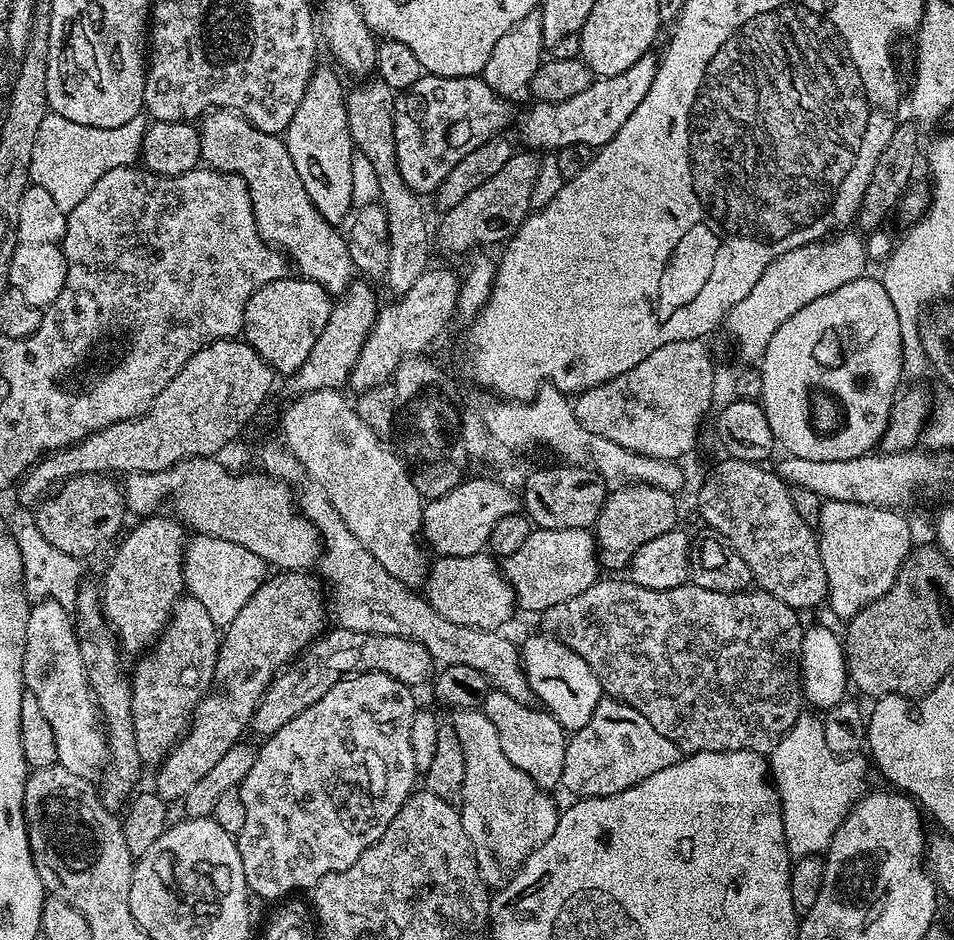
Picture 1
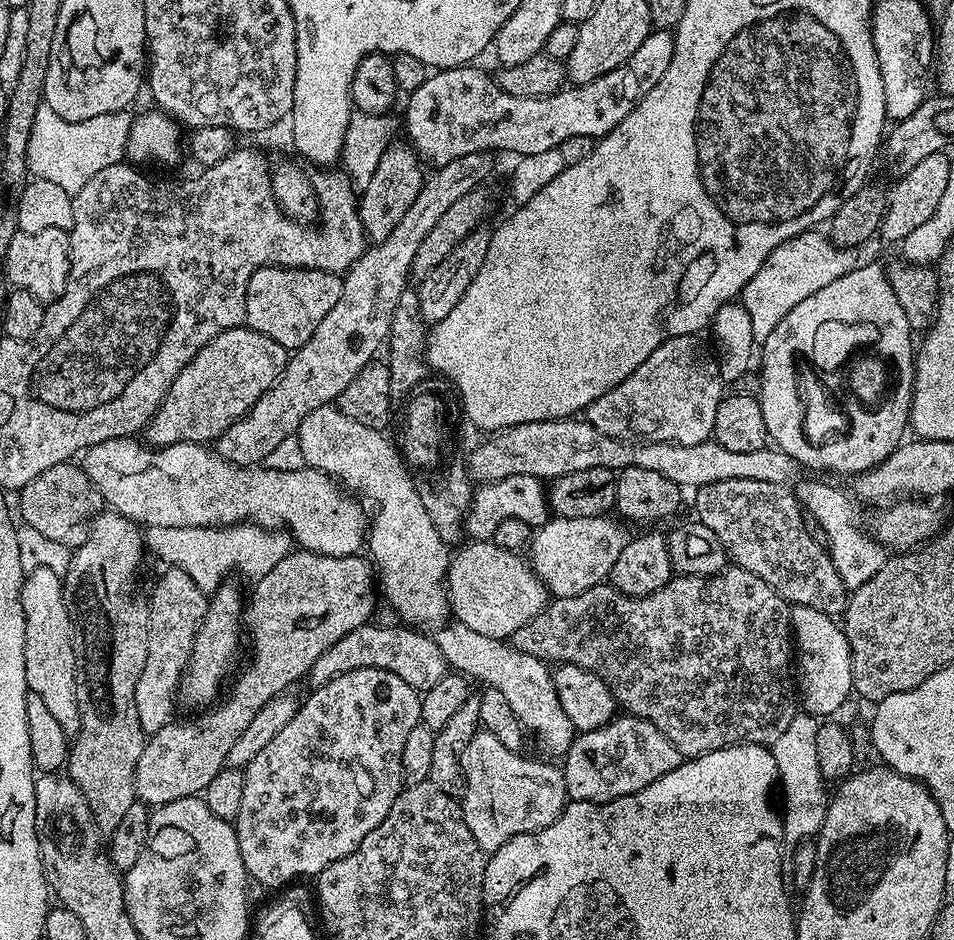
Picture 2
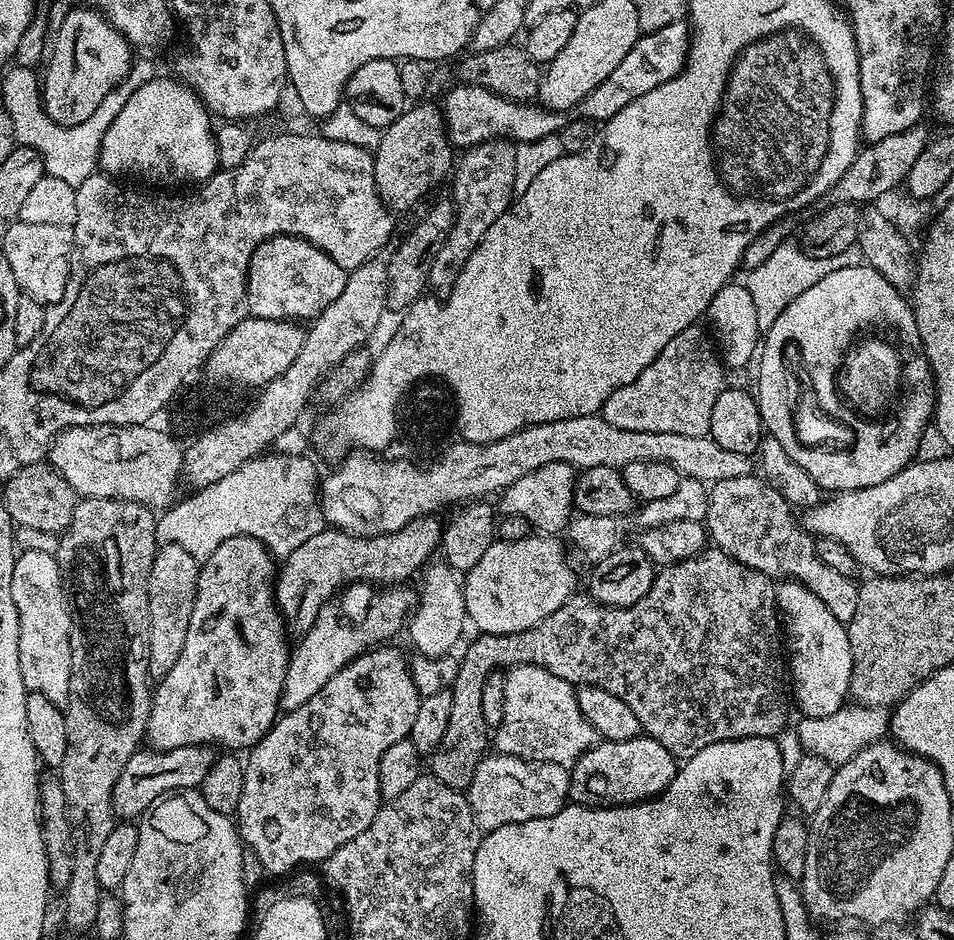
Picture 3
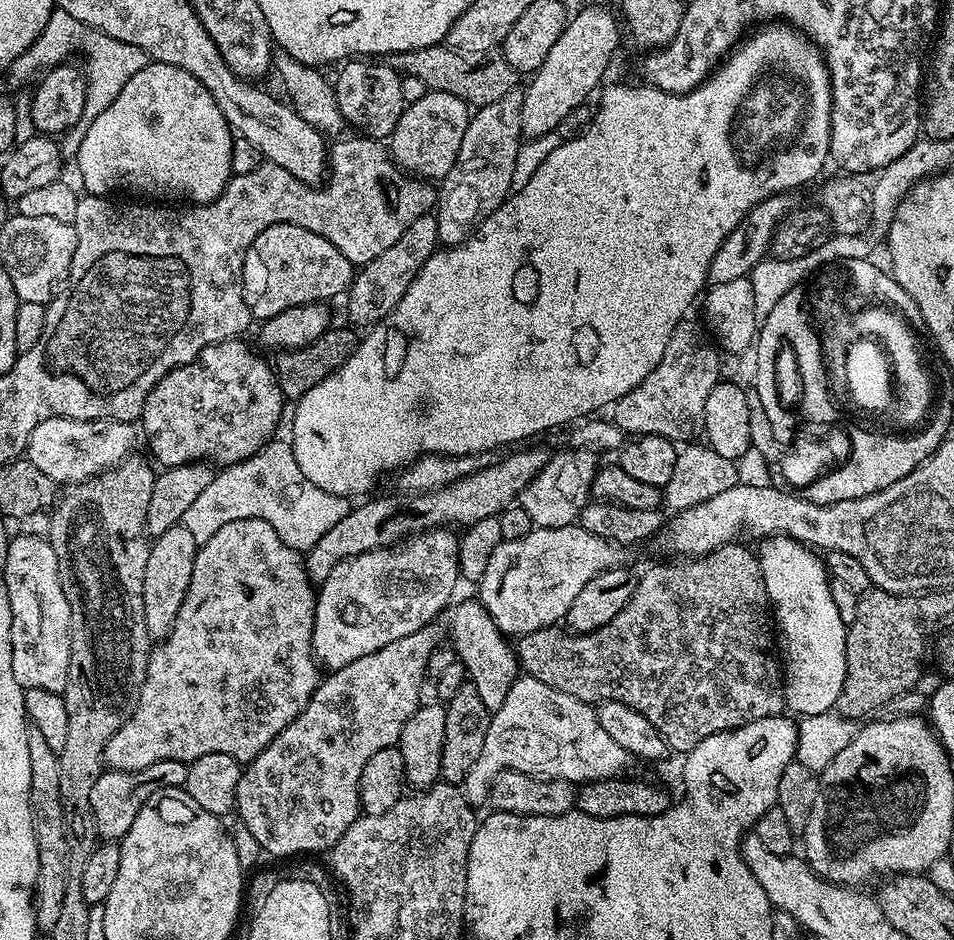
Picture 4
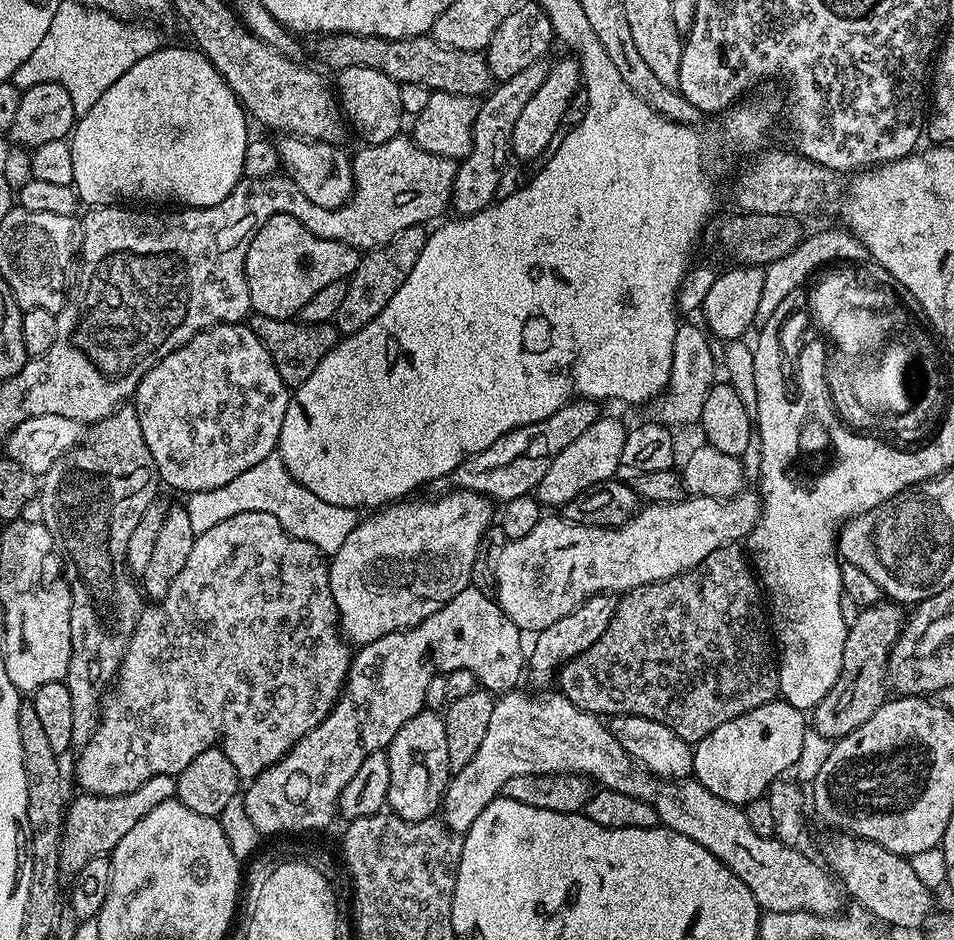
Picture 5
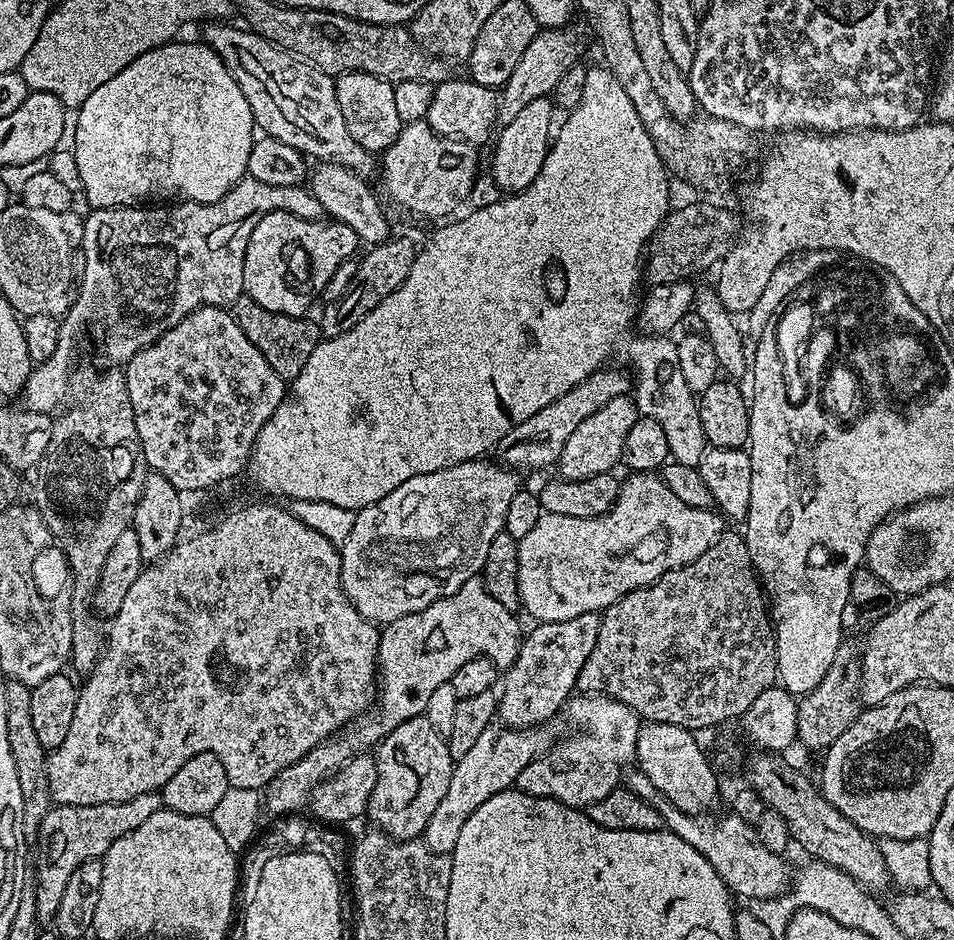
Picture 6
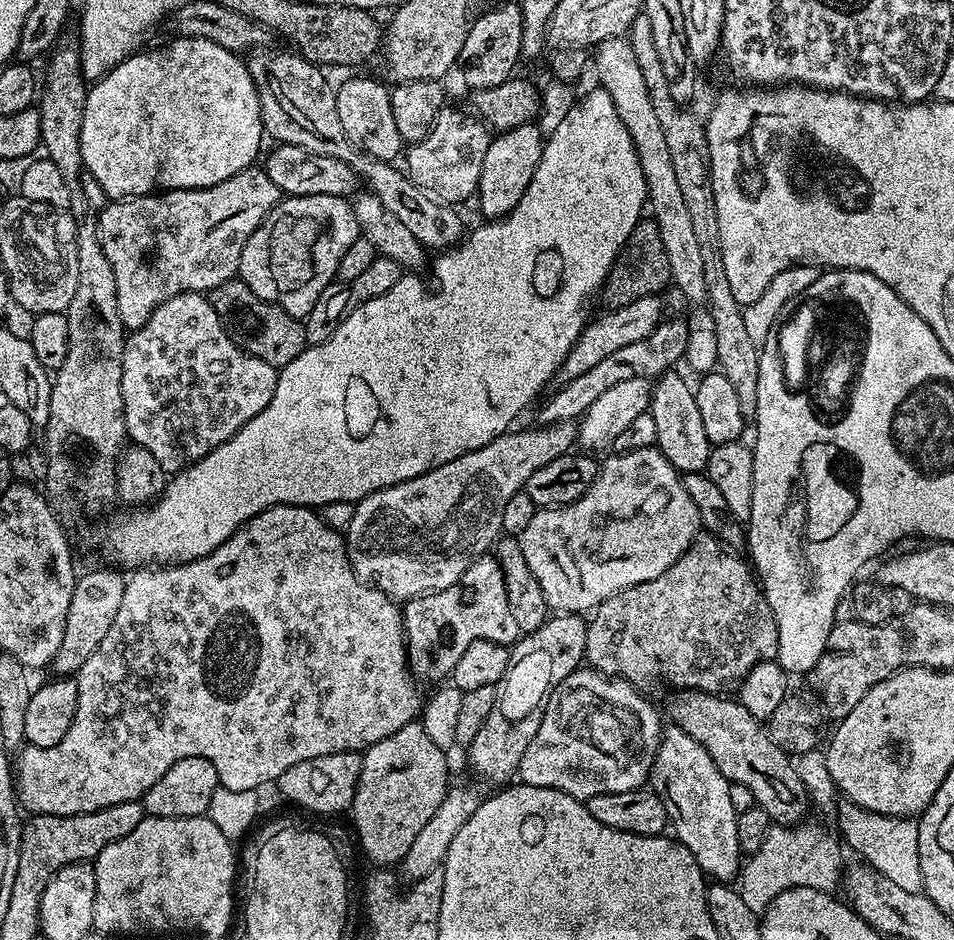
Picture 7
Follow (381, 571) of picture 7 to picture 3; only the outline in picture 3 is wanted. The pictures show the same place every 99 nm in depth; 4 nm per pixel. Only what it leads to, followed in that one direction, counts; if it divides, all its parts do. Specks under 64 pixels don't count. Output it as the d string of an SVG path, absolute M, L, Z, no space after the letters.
M357 582L343 589L339 600L340 604L329 602L320 609L318 618L299 637L300 645L291 649L280 699L284 712L293 712L298 710L298 706L310 702L310 698L314 698L314 694L318 694L318 690L338 674L338 670L358 659L363 652L391 641L388 639L399 632L401 635L414 608L414 592L408 586L388 586L377 590L371 583Z

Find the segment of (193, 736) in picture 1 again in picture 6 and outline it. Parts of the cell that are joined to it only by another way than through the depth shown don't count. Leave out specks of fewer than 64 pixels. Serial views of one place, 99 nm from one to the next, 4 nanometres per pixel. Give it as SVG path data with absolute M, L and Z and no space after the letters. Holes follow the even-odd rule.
M605 366L600 371L590 374L590 378L586 378L582 382L578 382L578 386L574 386L570 390L566 390L566 394L562 394L562 398L554 398L554 402L550 402L550 406L542 406L542 410L538 410L538 414L533 414L531 418L526 418L526 422L518 422L518 426L514 426L496 445L494 452L509 469L521 470L520 468L548 468L557 463L562 454L562 446L566 446L566 441L570 439L570 434L574 434L574 430L578 430L578 426L582 422L586 422L586 418L590 418L590 414L594 414L597 410L602 410L602 406L606 406L606 402L610 402L613 398L629 395L630 392L630 376L627 371L619 372L613 366ZM160 792L138 794L138 798L130 798L126 802L99 804L98 806L66 806L56 804L48 809L46 818L40 824L38 840L48 847L48 857L44 864L36 868L36 916L42 922L55 921L58 902L62 902L62 890L66 890L66 882L70 882L70 874L82 866L87 860L103 858L118 838L130 834L130 830L138 830L142 822L150 818L150 814L160 811L162 796Z

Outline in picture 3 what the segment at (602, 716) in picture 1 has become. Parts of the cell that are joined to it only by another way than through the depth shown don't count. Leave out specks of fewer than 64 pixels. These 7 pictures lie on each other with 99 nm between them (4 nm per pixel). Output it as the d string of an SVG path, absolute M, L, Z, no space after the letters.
M641 734L632 740L601 739L571 765L572 777L566 781L566 787L573 804L584 804L587 808L617 808L623 804L643 804L646 800L654 799L668 789L677 771L676 757L672 756L670 750L666 750L666 746L662 746L662 742L658 742L653 736Z

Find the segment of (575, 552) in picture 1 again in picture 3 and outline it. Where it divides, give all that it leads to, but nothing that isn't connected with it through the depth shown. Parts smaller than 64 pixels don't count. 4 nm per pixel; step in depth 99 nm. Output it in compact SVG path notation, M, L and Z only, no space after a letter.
M681 479L678 490L667 498L654 498L641 503L631 514L626 516L585 516L573 515L567 529L566 536L572 539L572 544L589 560L589 565L595 565L602 558L609 556L625 543L627 532L666 526L666 522L694 522L703 521L707 514L709 485L703 480Z

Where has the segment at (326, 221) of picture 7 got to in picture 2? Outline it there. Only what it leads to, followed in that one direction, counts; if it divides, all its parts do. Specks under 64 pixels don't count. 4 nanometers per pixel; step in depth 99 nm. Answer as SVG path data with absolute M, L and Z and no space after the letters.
M259 268L246 286L244 324L266 334L266 338L274 338L283 348L295 350L310 342L310 334L334 310L338 298L342 298L343 285L337 273L317 268Z

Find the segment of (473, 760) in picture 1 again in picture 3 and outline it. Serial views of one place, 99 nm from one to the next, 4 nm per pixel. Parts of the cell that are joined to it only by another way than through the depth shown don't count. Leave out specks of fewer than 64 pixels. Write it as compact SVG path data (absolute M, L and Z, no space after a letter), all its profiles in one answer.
M485 755L466 789L477 828L492 832L510 822L530 822L530 818L550 818L558 814L570 797L567 787L548 788L548 772L547 764L529 762L517 756Z

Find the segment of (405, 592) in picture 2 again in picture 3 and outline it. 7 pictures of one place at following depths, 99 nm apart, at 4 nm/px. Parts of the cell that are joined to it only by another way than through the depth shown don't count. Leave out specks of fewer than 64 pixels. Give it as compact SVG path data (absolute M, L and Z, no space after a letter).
M432 562L427 565L423 569L422 575L419 577L420 580L420 592L418 588L418 599L415 601L414 604L414 611L411 613L410 619L407 621L406 624L406 636L408 632L408 636L410 639L413 640L414 643L416 643L416 649L415 651L419 653L421 656L447 656L449 653L453 651L452 647L455 646L456 643L460 640L460 635L464 632L464 624L466 625L466 621L468 620L468 611L464 608L464 586L462 583L462 576L461 573L456 572L453 570L453 568L450 567L448 563L445 562Z

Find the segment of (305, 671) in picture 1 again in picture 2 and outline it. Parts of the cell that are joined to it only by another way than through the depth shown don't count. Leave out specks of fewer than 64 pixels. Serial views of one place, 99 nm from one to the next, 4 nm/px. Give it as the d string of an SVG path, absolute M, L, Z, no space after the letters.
M369 622L358 626L358 630L350 630L318 662L314 662L310 673L310 680L313 685L319 686L338 678L342 672L350 670L362 670L363 668L381 668L390 670L406 682L406 686L415 688L417 692L423 694L430 690L430 686L435 686L442 677L450 671L450 665L442 654L438 642L424 630L417 630L412 626L399 626L391 628L388 624L376 624Z

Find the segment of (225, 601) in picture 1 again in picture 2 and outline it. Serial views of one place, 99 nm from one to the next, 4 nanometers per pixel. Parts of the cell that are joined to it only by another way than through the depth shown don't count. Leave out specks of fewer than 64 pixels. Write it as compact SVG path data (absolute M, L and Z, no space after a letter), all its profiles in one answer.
M247 522L242 524L232 525L236 532L204 532L204 527L164 527L160 526L160 557L159 561L169 567L178 567L185 570L186 574L190 575L197 586L206 594L216 591L220 585L229 577L229 572L236 571L244 576L250 577L250 580L257 580L264 577L274 570L282 562L284 548L293 549L294 541L291 536L284 540L287 532L283 531L280 535L264 536L265 528L261 532L256 532L259 527L256 524Z

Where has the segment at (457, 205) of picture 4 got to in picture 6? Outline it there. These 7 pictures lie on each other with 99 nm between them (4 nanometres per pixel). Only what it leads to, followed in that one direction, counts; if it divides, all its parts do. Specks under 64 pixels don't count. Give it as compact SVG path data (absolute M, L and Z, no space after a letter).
M572 26L562 28L545 27L537 31L534 42L526 46L526 51L522 53L522 58L518 61L518 66L514 66L514 74L504 83L504 87L499 89L498 99L500 105L496 111L499 123L506 125L510 118L514 118L529 102L534 102L534 98L543 96L551 97L555 93L558 81L569 72L575 64L581 63L584 52L584 40L572 29Z

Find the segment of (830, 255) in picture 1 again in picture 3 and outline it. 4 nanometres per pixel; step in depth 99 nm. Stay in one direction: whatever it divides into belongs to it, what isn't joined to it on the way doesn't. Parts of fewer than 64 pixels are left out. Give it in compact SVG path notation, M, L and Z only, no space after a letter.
M792 243L780 244L778 250L774 250L774 254L766 258L766 262L762 262L762 266L747 273L746 287L750 290L750 298L754 298L754 310L758 314L758 326L761 330L772 328L774 322L778 322L778 314L782 314L782 310L786 310L786 306L790 306L790 302L798 298L798 294L810 290L814 282L822 282L826 274L844 268L847 264L855 264L858 260L857 253L852 250L837 256L812 256L799 243Z

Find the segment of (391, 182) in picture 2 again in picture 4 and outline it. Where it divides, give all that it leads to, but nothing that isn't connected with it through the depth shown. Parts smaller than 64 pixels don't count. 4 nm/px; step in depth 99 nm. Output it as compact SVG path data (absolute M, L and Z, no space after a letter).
M430 90L422 98L418 98L418 102L407 105L402 118L398 118L398 126L394 126L390 137L390 155L405 172L429 182L439 182L446 174L450 174L450 166L454 166L458 158L458 150L462 146L462 138L466 135L469 119L470 105L462 98Z

